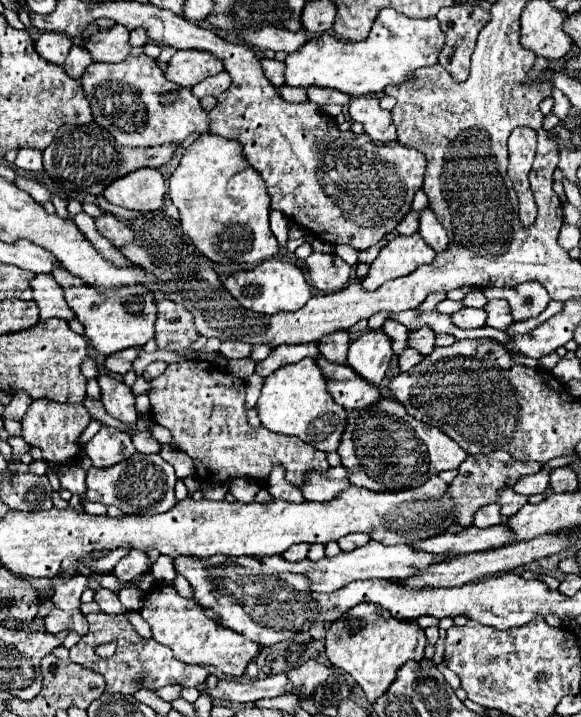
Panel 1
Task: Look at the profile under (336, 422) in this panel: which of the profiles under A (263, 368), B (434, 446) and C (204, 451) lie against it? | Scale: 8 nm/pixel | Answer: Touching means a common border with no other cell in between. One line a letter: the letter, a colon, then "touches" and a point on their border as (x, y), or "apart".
A: touches (288, 364)
B: touches (343, 431)
C: touches (296, 437)

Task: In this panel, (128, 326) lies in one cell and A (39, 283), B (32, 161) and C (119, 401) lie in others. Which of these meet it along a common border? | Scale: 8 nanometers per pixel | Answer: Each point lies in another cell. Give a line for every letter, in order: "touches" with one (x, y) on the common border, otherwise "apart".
A: touches (63, 295)
B: apart
C: apart

